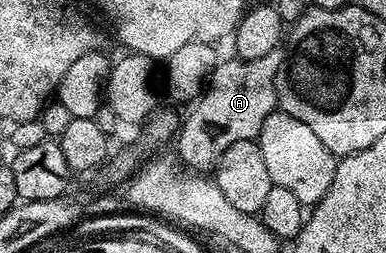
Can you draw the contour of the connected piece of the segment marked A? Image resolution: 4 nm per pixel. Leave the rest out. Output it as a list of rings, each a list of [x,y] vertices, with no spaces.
[[[282,48],[261,55],[261,59],[241,61],[220,60],[207,83],[206,92],[190,106],[191,114],[182,118],[177,133],[177,157],[188,170],[211,171],[218,165],[221,155],[238,141],[256,140],[269,115],[276,112],[279,96],[275,90],[275,77],[283,66]]]

